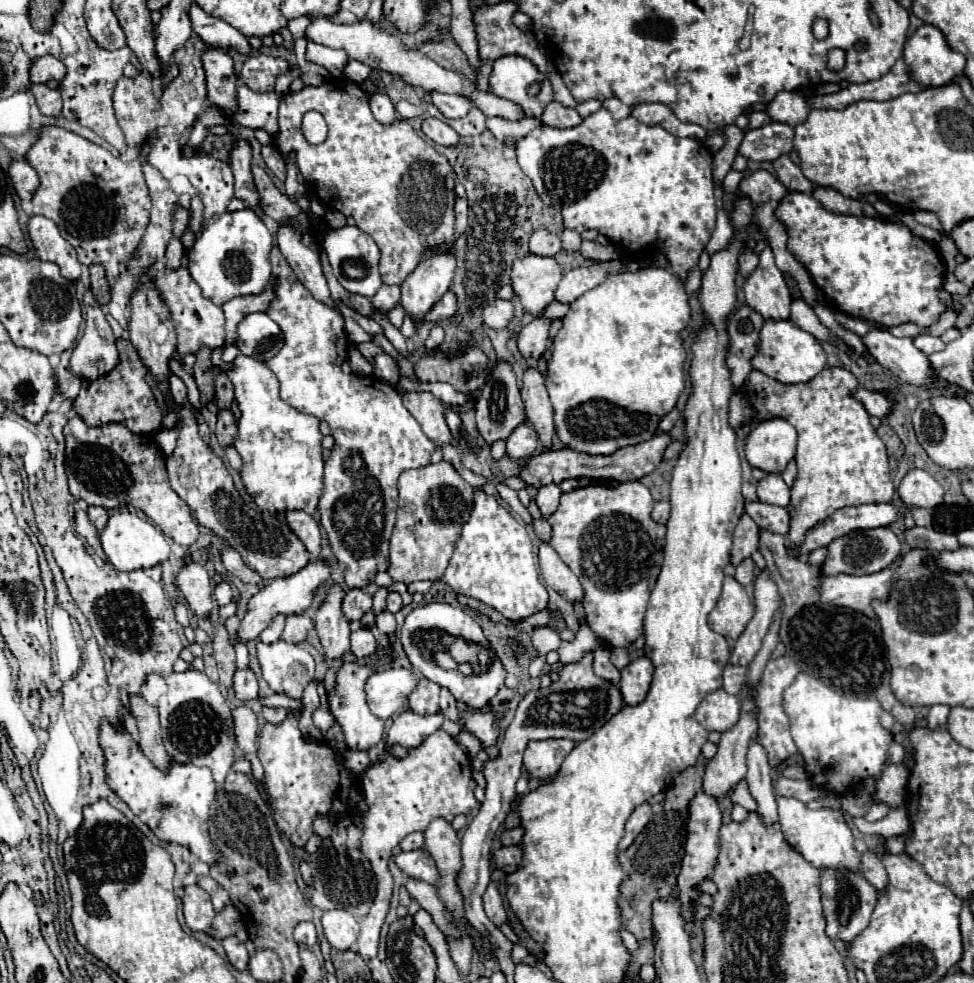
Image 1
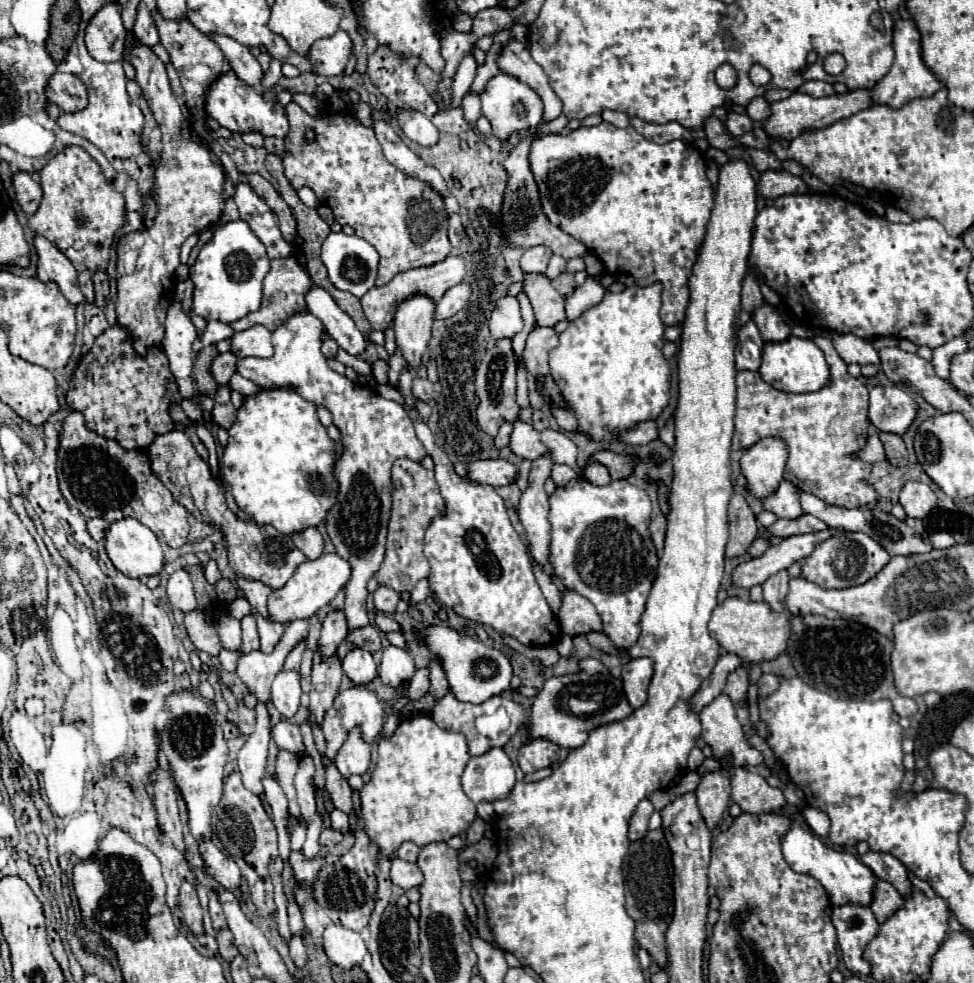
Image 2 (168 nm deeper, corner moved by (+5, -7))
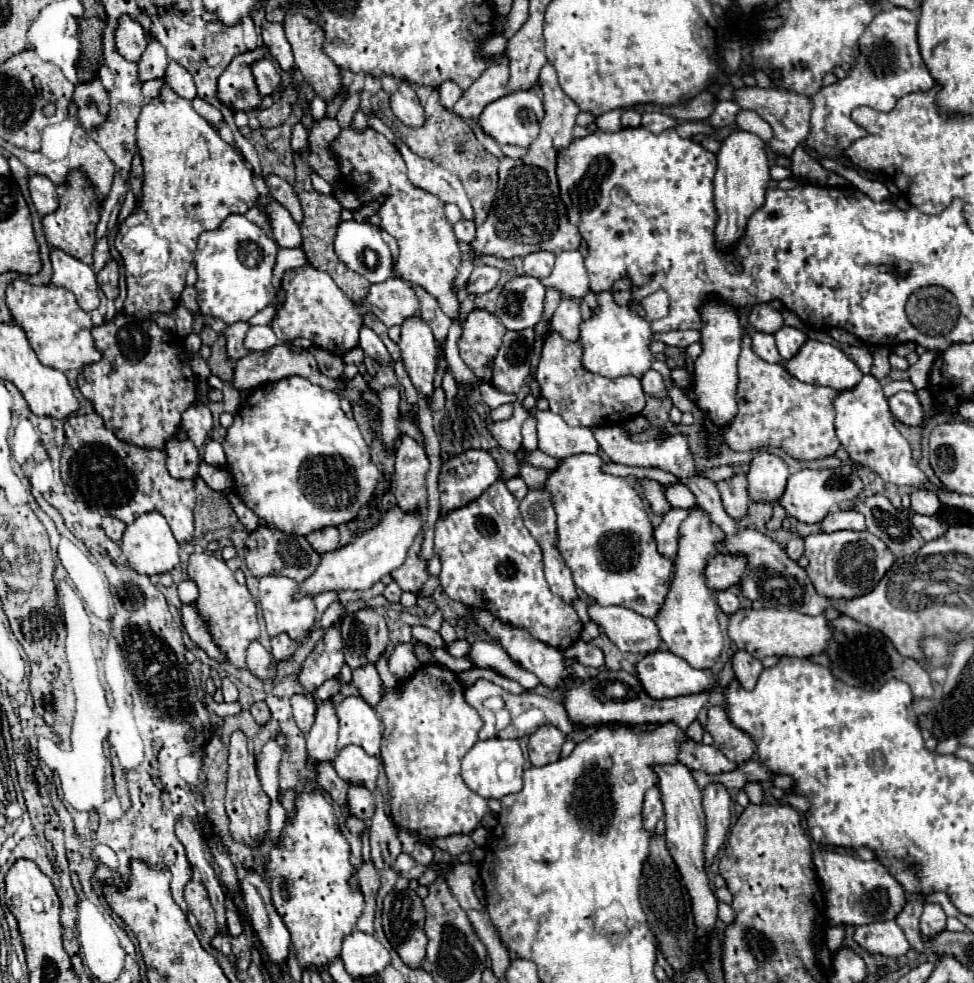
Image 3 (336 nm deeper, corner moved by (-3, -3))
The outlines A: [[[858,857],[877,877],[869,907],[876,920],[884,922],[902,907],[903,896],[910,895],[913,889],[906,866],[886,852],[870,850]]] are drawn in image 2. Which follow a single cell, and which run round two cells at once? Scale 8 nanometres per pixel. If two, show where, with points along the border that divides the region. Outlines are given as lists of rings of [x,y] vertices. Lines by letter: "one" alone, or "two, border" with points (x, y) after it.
A: two, border (877, 878), (885, 879), (902, 897)

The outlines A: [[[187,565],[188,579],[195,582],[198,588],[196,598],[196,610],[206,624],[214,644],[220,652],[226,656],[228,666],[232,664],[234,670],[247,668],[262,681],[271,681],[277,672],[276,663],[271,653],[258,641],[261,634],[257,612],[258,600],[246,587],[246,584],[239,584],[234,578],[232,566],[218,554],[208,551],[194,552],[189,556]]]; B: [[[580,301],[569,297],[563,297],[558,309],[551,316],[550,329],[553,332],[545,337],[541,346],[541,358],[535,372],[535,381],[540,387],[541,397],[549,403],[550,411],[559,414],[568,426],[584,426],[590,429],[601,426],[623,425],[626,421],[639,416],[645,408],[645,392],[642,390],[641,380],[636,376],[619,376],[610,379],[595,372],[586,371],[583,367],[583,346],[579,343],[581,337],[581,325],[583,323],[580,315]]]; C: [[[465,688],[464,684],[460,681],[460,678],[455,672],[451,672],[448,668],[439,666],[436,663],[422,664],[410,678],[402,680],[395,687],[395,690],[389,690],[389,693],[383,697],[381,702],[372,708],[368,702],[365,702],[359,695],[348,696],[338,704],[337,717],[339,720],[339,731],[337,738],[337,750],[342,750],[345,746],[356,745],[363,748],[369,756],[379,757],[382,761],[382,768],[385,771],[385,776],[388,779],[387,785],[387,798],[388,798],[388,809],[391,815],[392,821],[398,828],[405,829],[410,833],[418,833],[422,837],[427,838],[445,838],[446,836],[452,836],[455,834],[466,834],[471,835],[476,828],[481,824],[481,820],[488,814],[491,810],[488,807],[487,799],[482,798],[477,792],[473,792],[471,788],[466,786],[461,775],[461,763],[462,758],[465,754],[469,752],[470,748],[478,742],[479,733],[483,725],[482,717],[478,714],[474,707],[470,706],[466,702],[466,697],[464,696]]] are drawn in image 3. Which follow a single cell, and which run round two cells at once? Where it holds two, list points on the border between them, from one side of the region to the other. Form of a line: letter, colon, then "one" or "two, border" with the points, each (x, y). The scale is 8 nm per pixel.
A: two, border (257, 641), (253, 641), (247, 647), (245, 656), (247, 667)
B: two, border (553, 331), (557, 331), (567, 340), (578, 342)
C: two, border (376, 709), (383, 727), (380, 757)

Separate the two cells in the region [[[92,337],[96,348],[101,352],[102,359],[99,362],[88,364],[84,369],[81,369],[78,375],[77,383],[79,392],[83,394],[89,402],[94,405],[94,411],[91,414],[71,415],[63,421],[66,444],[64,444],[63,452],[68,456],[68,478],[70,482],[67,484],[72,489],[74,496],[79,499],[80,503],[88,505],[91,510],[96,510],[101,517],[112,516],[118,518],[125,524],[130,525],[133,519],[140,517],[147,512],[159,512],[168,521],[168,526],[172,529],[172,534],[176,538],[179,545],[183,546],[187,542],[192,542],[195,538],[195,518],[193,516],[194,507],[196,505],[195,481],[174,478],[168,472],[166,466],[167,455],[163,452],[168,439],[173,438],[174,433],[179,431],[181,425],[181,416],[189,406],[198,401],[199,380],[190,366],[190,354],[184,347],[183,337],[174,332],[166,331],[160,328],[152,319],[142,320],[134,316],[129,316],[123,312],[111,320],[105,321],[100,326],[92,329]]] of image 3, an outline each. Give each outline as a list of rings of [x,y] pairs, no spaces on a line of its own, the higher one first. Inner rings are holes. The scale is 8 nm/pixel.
[[[123,312],[119,313],[119,315],[115,318],[105,321],[100,324],[100,326],[93,328],[92,337],[96,348],[98,348],[102,354],[102,359],[99,360],[99,362],[88,364],[88,366],[85,366],[84,369],[81,369],[81,373],[78,375],[77,379],[79,392],[81,392],[81,394],[83,394],[83,396],[94,405],[94,411],[102,417],[106,428],[109,428],[109,430],[114,433],[117,438],[123,442],[128,442],[128,444],[139,446],[139,448],[163,450],[168,439],[173,438],[174,433],[179,431],[182,413],[184,413],[189,406],[196,403],[199,398],[199,380],[190,366],[191,356],[184,347],[183,337],[174,332],[163,330],[156,322],[153,322],[152,319],[142,320],[134,316],[129,316],[129,314],[125,314]]]
[[[92,411],[91,414],[83,413],[83,415],[75,414],[67,417],[65,421],[63,421],[63,428],[66,444],[64,444],[63,452],[61,454],[66,454],[66,456],[68,456],[68,478],[70,478],[70,482],[67,484],[72,489],[74,496],[79,499],[80,503],[88,505],[88,508],[91,508],[91,510],[96,510],[101,517],[112,516],[125,522],[127,525],[133,523],[133,519],[140,517],[142,514],[147,514],[147,512],[159,512],[159,514],[162,514],[168,521],[168,526],[172,529],[172,534],[174,534],[174,538],[176,538],[179,545],[183,546],[185,543],[193,541],[193,538],[195,538],[195,518],[193,516],[193,511],[197,500],[195,494],[195,481],[172,477],[166,466],[166,452],[157,449],[139,448],[139,446],[134,446],[134,444],[123,442],[117,438],[109,428],[106,428],[102,417],[99,416],[96,411]]]

